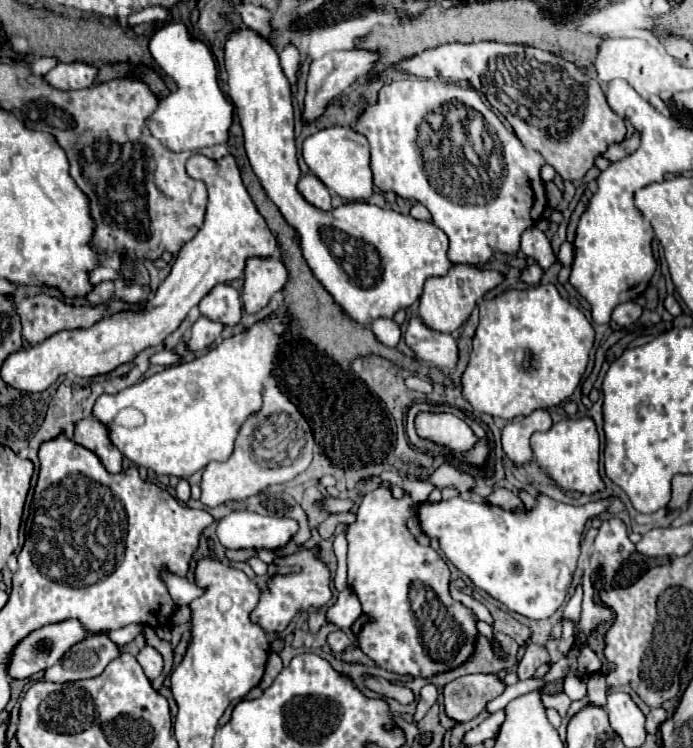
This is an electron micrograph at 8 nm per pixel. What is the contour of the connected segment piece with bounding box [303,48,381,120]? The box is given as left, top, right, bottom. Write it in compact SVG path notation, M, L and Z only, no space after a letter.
M351 48L351 50L329 52L323 58L313 60L311 68L309 68L309 78L307 78L307 96L305 96L303 118L315 120L317 116L321 116L323 108L333 98L337 98L347 86L351 86L359 76L363 76L365 72L371 72L377 66L379 58L381 58L379 52L371 52L371 50L365 50L365 48Z

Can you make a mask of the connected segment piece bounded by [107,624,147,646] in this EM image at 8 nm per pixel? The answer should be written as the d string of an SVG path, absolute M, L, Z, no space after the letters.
M129 624L129 626L125 626L125 628L119 628L119 630L111 630L111 632L107 632L107 636L109 636L115 644L125 646L125 644L129 644L135 636L143 634L145 628L147 628L145 624Z

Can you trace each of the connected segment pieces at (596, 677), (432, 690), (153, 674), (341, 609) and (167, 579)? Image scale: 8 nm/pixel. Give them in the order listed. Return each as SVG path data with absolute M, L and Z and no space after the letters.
M593 674L589 678L589 682L587 682L587 698L589 698L589 702L595 704L595 706L603 706L605 696L607 696L605 676L603 674Z
M427 682L427 686L423 686L423 688L421 688L421 694L419 694L417 714L413 716L415 722L419 722L419 720L425 716L425 712L427 712L435 702L437 702L437 688L435 688L431 682Z
M155 648L145 650L140 651L136 659L141 664L145 676L149 680L153 680L153 678L157 678L163 672L163 658L161 658L161 654Z
M345 588L343 592L339 592L337 602L327 612L327 620L337 624L339 628L351 626L359 616L361 616L361 604L355 592L351 592L351 588Z
M163 572L163 582L167 584L167 590L173 598L173 602L177 606L187 606L191 604L197 596L201 596L201 588L195 586L195 582L189 582L187 578L181 578L181 576L175 576L175 574L167 574Z

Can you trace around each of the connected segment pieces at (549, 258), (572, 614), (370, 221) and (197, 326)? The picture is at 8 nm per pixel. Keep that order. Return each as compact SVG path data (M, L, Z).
M533 226L533 228L523 232L523 236L521 236L521 250L529 258L537 260L537 264L543 270L547 270L555 262L555 254L553 254L551 242L549 242L549 238L537 226Z
M581 584L575 588L575 594L569 598L569 602L565 604L565 610L563 610L563 618L569 618L577 624L579 620L579 614L581 614Z
M235 28L225 38L225 68L229 76L229 98L241 120L251 168L267 196L297 230L303 256L315 278L333 294L343 312L361 324L371 324L379 316L391 318L397 310L415 304L425 280L445 276L451 268L451 262L445 258L445 232L431 222L383 210L369 202L347 202L329 212L307 204L297 192L299 164L293 136L291 90L281 72L275 48L253 30Z
M199 316L199 320L191 326L191 330L185 336L185 346L191 352L199 352L207 346L211 346L223 332L225 324L219 324L215 320L207 320L207 316Z

